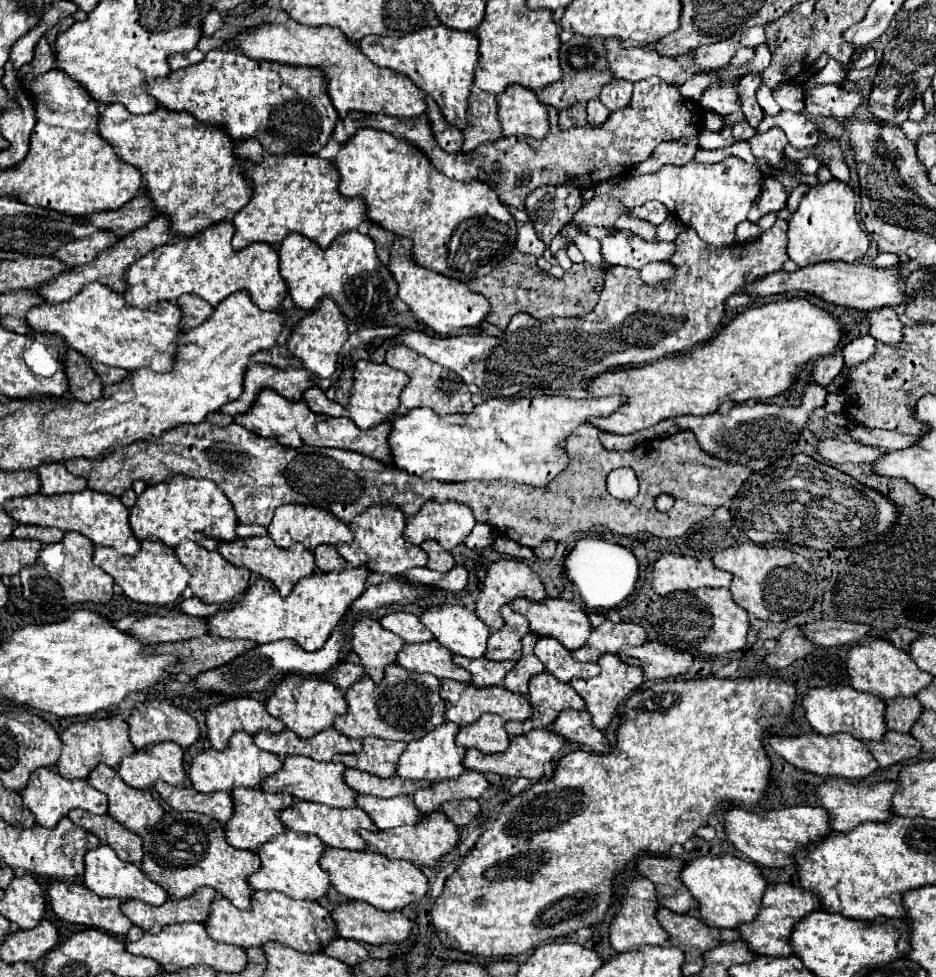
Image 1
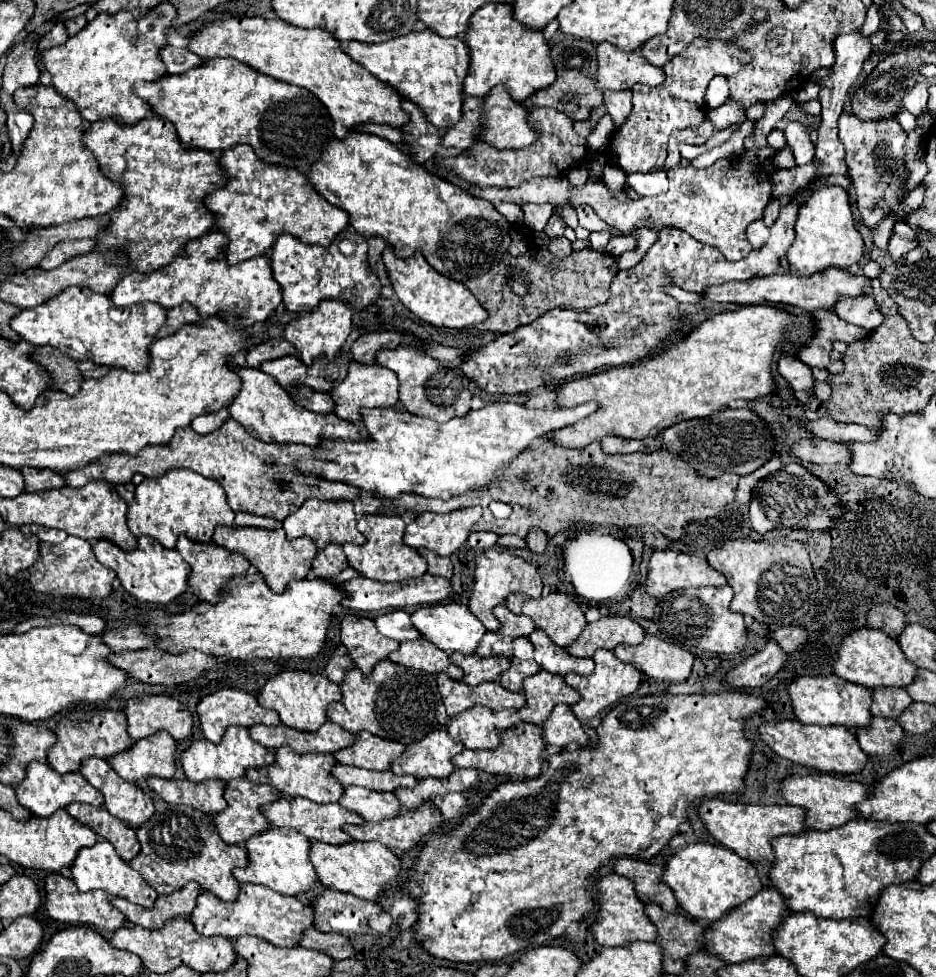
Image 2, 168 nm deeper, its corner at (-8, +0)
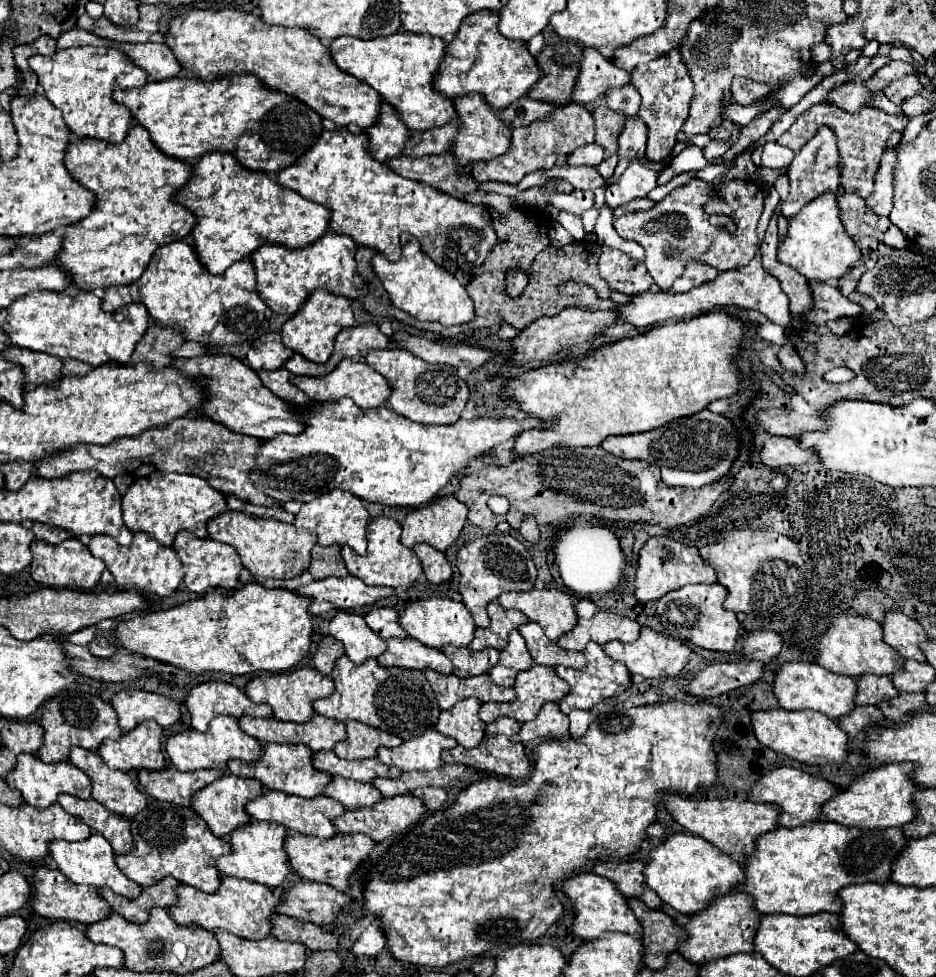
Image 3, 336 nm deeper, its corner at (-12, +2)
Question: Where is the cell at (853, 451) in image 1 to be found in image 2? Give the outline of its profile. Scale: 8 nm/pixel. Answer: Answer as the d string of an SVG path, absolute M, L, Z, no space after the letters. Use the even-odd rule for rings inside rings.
M800 439L792 445L790 455L802 463L848 463L850 453L842 443L824 439Z

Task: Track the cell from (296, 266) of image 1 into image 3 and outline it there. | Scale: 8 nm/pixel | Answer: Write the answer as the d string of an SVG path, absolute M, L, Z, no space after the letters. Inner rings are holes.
M328 231L324 237L320 237L320 241L302 249L264 243L252 253L260 297L274 313L282 315L294 315L318 287L348 299L364 299L368 295L368 281L356 271L356 249L358 245L354 243L354 239L348 239L348 235L334 231Z

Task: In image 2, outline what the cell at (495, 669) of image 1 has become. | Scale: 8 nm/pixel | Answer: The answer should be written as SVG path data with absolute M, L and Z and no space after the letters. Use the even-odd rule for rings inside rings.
M450 653L448 655L454 665L458 665L464 671L462 681L466 685L480 685L484 681L498 681L500 675L510 667L510 661L506 657L478 657L474 655L462 655L462 653Z

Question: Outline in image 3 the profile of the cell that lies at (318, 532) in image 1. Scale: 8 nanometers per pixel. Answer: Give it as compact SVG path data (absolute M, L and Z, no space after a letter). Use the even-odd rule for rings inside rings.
M334 489L330 493L324 493L316 497L310 503L304 503L294 519L296 529L306 529L318 535L318 545L350 545L358 555L364 555L366 551L366 525L368 525L368 511L364 507L364 501L352 495L350 491Z

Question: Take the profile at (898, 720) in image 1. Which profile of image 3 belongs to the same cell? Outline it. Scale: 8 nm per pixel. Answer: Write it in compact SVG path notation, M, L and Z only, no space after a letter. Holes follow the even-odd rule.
M862 675L858 679L858 705L880 705L882 701L894 699L900 693L896 691L890 677L876 677L876 675Z

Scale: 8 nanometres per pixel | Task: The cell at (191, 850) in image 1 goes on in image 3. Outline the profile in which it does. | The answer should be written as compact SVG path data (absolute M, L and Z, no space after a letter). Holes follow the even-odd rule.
M148 797L148 807L132 819L132 835L132 853L118 855L116 861L120 871L138 885L150 887L164 877L174 877L180 883L192 885L206 893L218 891L220 871L216 869L216 859L228 855L232 847L224 839L216 837L194 809Z

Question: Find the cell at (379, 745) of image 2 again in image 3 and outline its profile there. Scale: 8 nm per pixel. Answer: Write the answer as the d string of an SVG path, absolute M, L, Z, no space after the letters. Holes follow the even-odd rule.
M358 721L346 723L348 739L334 747L334 753L340 759L368 759L376 757L380 747L398 747L402 741L394 735L388 735L380 729L368 727Z

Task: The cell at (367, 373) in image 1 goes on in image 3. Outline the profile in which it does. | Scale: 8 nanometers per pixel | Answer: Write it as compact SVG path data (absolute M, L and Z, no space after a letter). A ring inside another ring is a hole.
M342 359L338 363L338 367L328 375L322 375L322 377L292 377L292 383L296 383L296 387L302 389L312 401L330 403L330 401L338 401L342 397L350 397L358 407L364 407L364 409L386 405L390 395L392 395L390 381L384 379L384 375L372 371L372 367L368 367L368 363L360 363L360 361L352 361L352 359Z

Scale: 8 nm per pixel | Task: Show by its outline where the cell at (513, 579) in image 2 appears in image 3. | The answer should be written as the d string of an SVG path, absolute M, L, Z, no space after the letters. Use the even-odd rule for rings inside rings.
M492 533L478 537L476 541L464 545L458 551L458 569L460 569L460 595L464 605L470 609L474 623L478 627L488 627L488 603L496 601L504 591L532 591L538 577L536 565L526 551L526 547L512 535Z

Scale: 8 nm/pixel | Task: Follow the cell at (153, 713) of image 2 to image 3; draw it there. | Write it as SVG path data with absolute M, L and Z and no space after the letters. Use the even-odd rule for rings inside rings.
M126 689L116 693L112 707L118 713L118 725L122 731L132 731L148 719L156 721L164 729L174 727L180 721L180 705L174 699L142 689Z

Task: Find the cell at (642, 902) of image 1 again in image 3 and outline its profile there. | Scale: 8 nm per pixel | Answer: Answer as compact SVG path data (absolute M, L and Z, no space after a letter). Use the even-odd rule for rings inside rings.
M582 873L576 875L562 885L564 893L570 897L576 909L576 919L574 919L574 933L582 937L584 941L592 941L602 937L604 933L628 933L632 937L642 935L642 925L636 919L634 911L628 907L626 897L620 893L620 889L606 877L600 877L596 873Z

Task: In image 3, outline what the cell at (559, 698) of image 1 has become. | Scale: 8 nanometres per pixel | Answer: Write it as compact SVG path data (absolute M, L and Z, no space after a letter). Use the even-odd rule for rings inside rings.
M532 665L530 669L520 671L520 675L516 677L514 689L516 689L516 695L518 695L514 703L512 701L510 703L482 703L480 719L484 723L494 723L500 717L512 717L512 719L516 719L520 723L526 723L526 721L536 719L536 715L538 715L538 711L542 709L544 703L560 701L560 699L564 699L570 693L570 685L564 679L560 679L554 669L542 667L542 665Z

